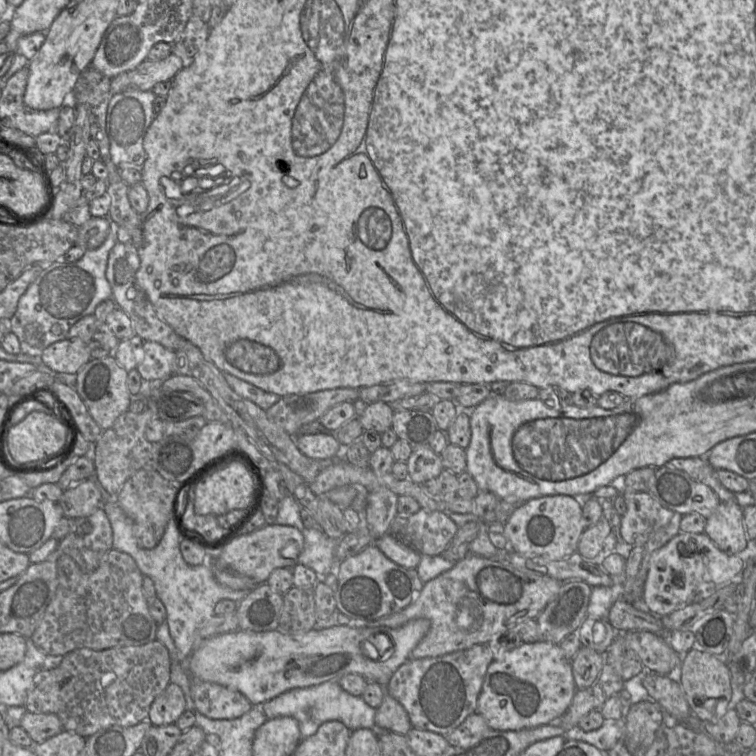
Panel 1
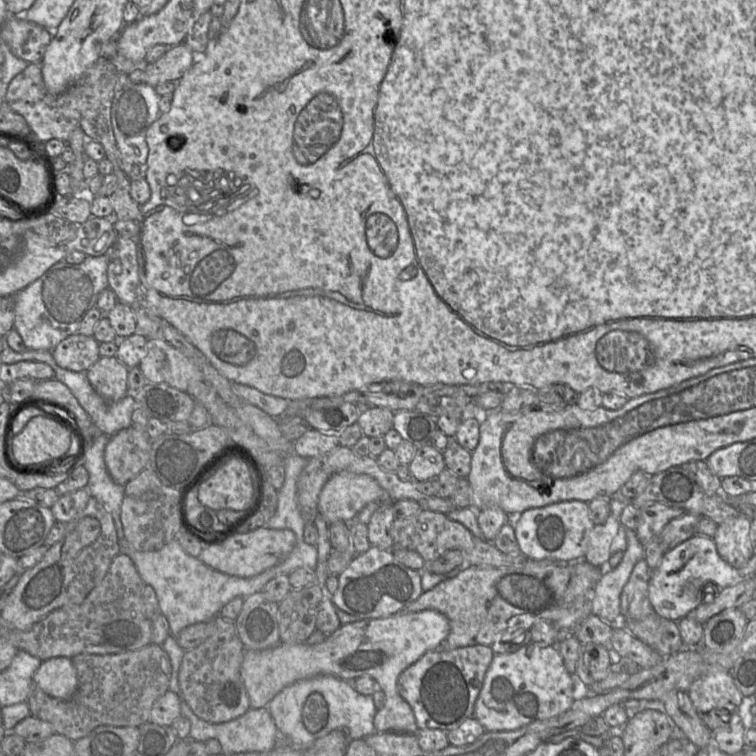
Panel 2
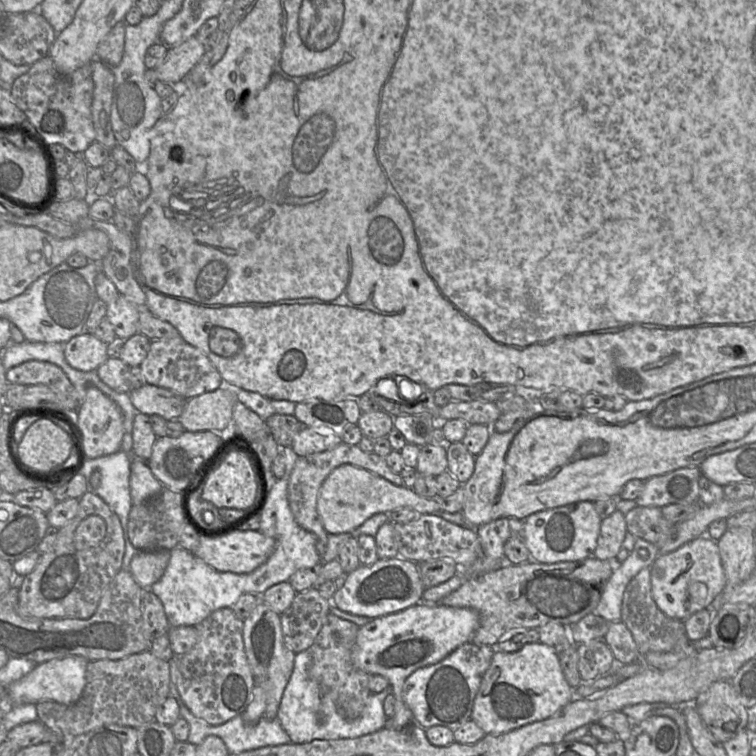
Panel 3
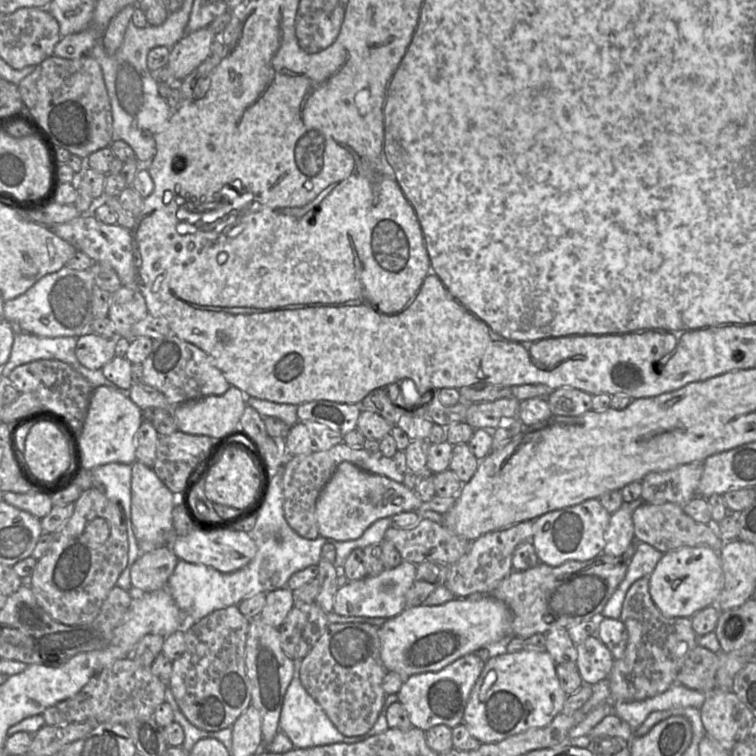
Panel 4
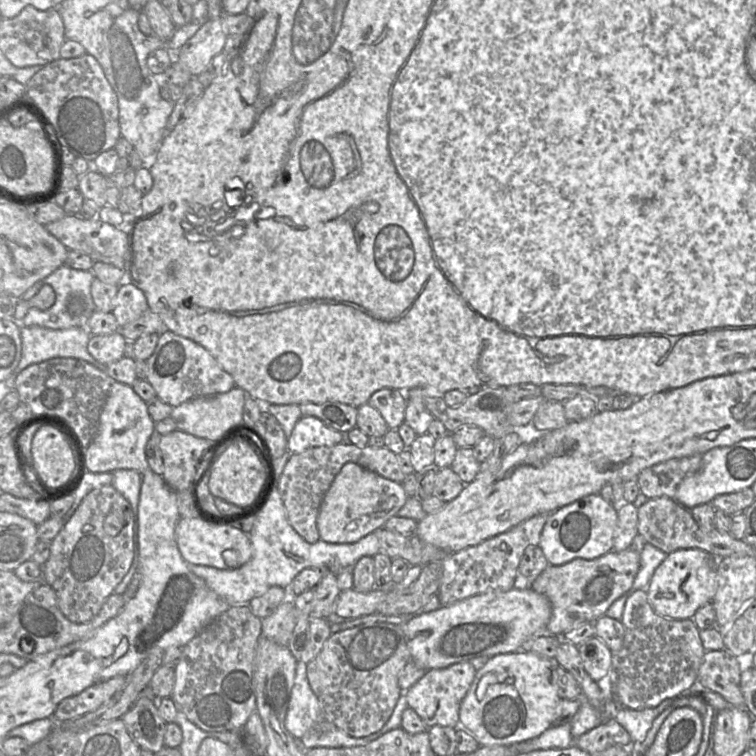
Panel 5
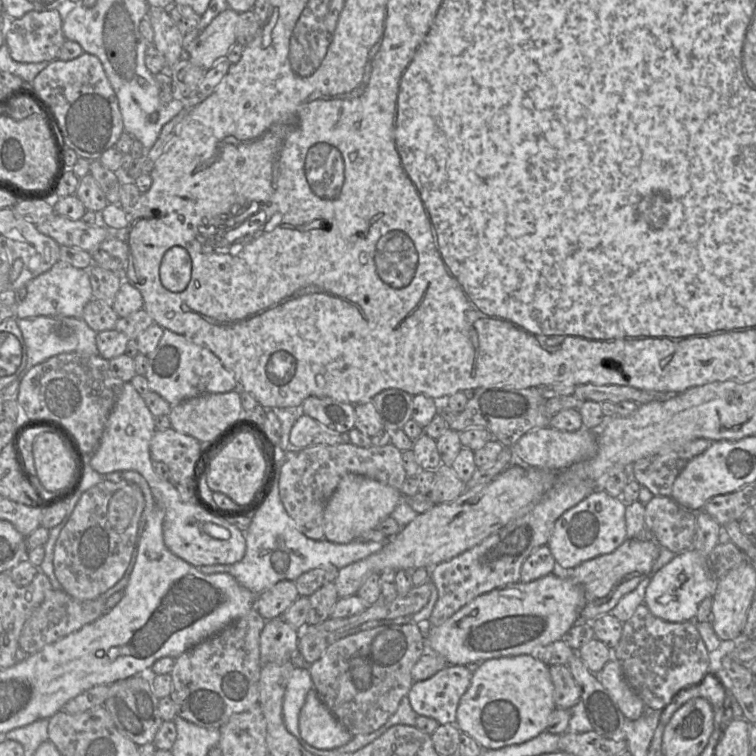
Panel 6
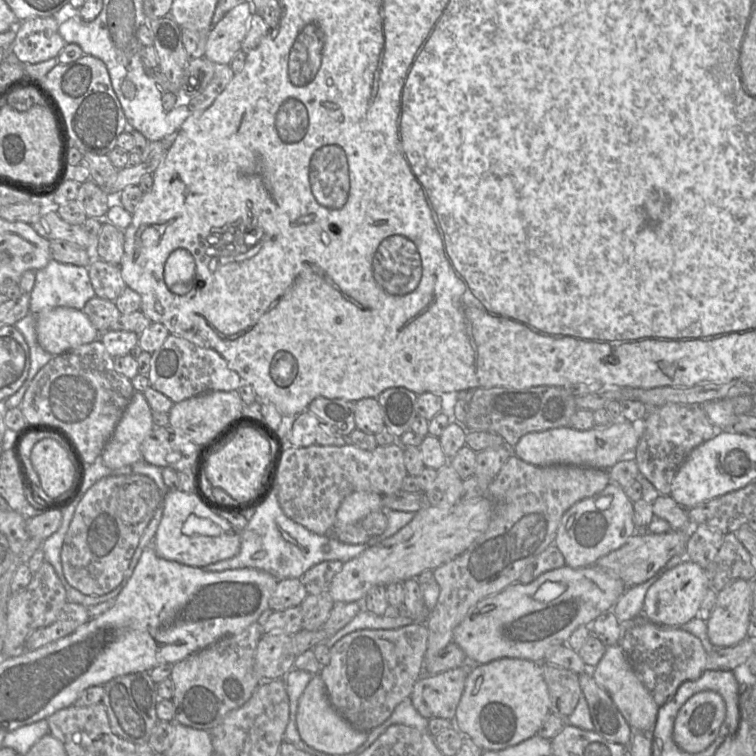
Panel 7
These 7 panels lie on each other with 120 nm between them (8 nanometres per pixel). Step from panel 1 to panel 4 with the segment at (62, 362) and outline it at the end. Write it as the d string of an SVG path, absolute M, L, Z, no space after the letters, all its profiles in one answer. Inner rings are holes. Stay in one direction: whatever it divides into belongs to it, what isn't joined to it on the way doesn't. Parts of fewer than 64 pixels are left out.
M87 332L77 337L75 355L84 367L98 370L116 357L115 346L116 339Z

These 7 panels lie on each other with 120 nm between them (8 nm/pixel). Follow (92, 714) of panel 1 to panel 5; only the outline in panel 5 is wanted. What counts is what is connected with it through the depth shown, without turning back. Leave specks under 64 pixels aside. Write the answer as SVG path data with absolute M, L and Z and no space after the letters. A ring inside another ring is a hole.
M119 675L98 682L86 688L78 695L63 699L58 704L53 719L55 722L65 721L97 710L123 687L126 679L125 676L126 675Z

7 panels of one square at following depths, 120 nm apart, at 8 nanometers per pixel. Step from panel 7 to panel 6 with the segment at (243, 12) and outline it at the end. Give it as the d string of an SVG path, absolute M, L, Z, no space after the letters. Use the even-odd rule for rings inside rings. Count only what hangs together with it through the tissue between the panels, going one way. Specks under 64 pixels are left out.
M227 8L189 44L185 56L205 70L218 61L227 59L230 48L236 43L236 24L239 13Z

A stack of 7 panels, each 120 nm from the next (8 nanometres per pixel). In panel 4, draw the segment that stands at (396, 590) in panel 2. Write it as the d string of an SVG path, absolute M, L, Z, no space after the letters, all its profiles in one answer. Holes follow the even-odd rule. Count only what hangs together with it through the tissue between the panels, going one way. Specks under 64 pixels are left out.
M403 561L392 569L385 569L374 577L348 581L338 588L333 599L333 612L341 616L365 616L389 619L397 616L406 607L406 594L411 588L417 571L417 565Z

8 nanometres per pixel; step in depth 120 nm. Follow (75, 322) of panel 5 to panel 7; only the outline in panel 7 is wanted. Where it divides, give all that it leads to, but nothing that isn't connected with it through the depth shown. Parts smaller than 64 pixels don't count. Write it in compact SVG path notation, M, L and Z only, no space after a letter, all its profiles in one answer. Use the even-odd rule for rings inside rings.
M51 259L44 268L36 271L35 284L30 292L30 314L39 314L54 307L83 310L86 303L95 296L87 267Z

